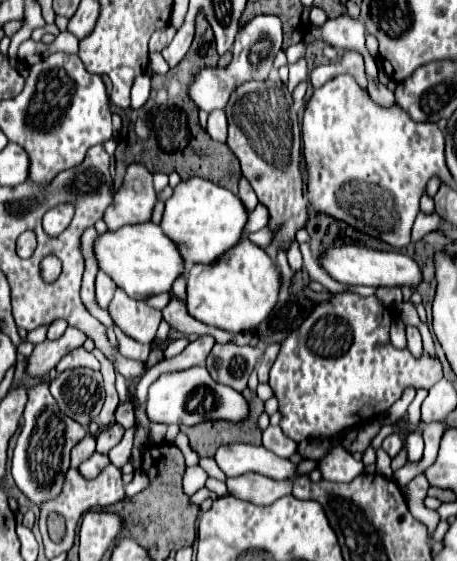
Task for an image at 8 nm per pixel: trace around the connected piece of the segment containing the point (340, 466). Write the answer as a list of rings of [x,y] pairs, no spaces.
[[[333,446],[329,454],[325,454],[317,462],[317,470],[321,472],[323,480],[329,482],[351,482],[355,476],[363,474],[363,464],[355,462],[343,446]]]

